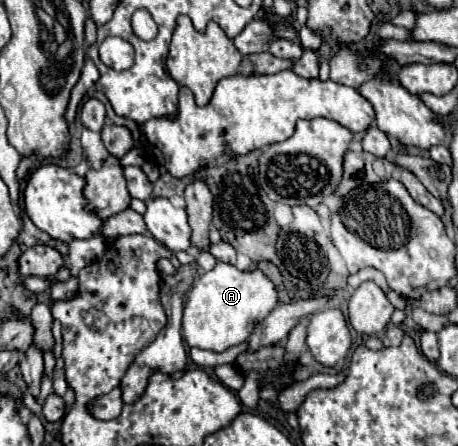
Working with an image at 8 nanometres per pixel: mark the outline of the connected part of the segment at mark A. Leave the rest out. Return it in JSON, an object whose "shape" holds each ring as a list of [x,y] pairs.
{"shape":[[[216,262],[216,266],[210,272],[202,272],[186,292],[182,318],[184,338],[188,346],[222,352],[230,346],[246,342],[252,328],[256,328],[256,324],[264,320],[276,304],[278,290],[260,268],[238,270],[232,264]]]}

